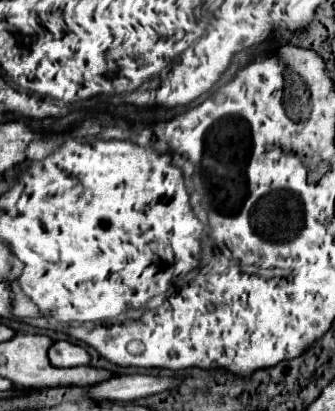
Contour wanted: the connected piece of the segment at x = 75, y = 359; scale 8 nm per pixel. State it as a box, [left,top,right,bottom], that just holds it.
[48,340,90,368]

